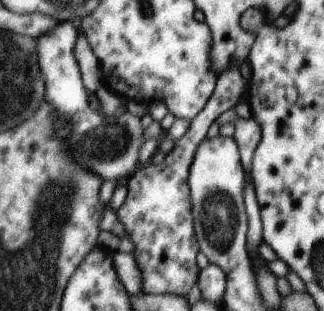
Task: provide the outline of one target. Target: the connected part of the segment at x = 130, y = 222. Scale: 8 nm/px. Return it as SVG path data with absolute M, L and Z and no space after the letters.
M229 67L216 78L217 86L201 112L190 121L187 131L174 140L174 147L157 165L147 161L143 169L137 169L129 181L125 181L126 195L116 210L117 219L123 225L127 239L133 243L133 259L141 275L141 293L187 295L198 281L197 243L195 243L194 218L191 217L189 171L191 159L199 141L203 140L209 125L223 111L235 107L245 89L239 68Z

